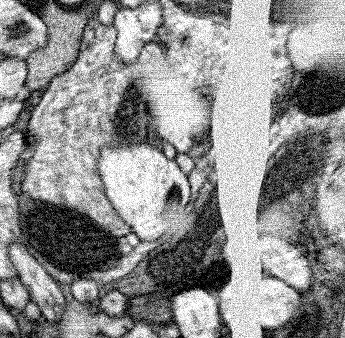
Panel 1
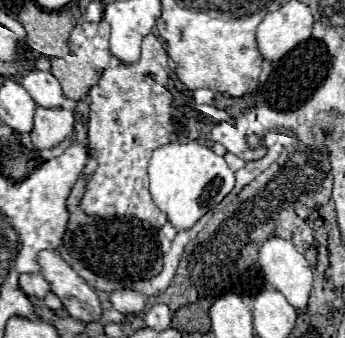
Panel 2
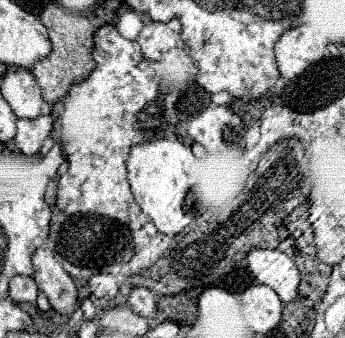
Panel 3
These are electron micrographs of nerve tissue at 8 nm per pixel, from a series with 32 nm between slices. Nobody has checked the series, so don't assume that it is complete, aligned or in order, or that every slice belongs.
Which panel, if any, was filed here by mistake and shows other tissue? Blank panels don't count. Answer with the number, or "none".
none

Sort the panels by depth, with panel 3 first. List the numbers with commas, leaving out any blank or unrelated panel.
3, 1, 2

